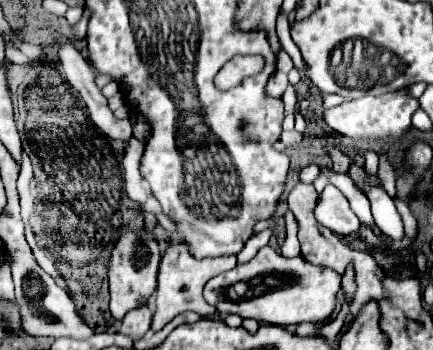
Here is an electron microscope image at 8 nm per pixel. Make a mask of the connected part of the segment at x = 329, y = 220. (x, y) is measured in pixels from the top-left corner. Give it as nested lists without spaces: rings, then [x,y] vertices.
[[[328,184],[322,190],[322,194],[320,194],[318,202],[316,202],[316,208],[314,208],[314,216],[316,216],[318,224],[330,228],[332,232],[336,232],[340,236],[354,234],[356,228],[360,228],[360,220],[350,210],[348,200],[332,184]]]

